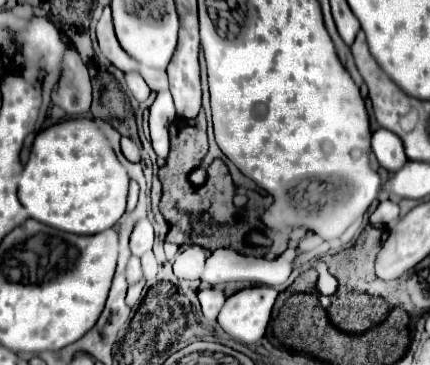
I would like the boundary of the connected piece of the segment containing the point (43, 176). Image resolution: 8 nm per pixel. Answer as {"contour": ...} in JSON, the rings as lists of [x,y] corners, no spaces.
{"contour":[[[87,117],[67,119],[41,131],[35,137],[27,165],[21,163],[23,171],[17,181],[17,199],[19,187],[19,201],[29,218],[77,235],[95,235],[113,227],[125,213],[131,181],[124,167],[129,161],[120,149],[121,135],[116,129],[115,133],[119,135],[119,149]]]}

